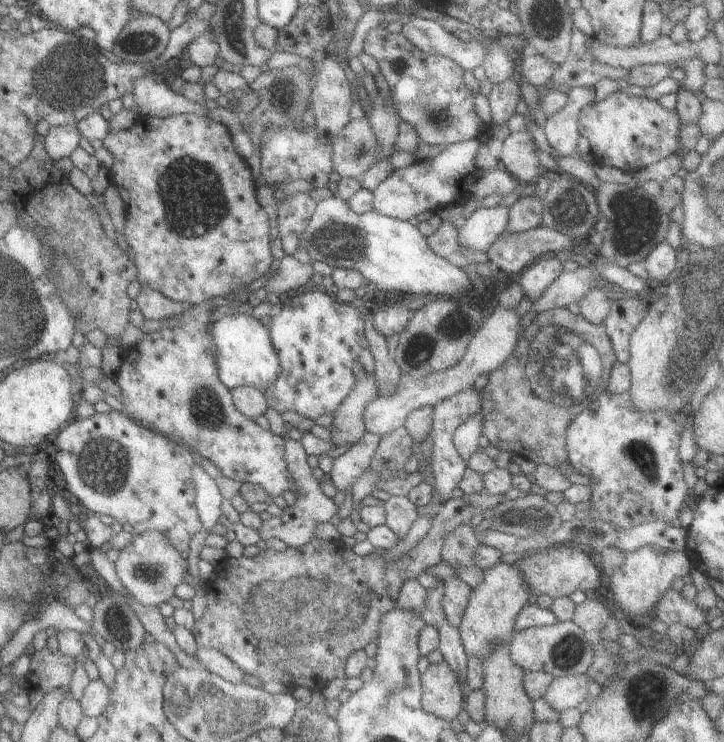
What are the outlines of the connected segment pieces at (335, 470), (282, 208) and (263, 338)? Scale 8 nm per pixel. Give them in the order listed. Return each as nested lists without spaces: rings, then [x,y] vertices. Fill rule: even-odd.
[[[365,432],[347,451],[332,460],[329,478],[337,491],[350,492],[351,485],[369,469],[369,460],[381,437]]]
[[[291,193],[276,201],[275,214],[279,242],[285,255],[292,255],[298,247],[299,235],[307,226],[316,203],[307,193]]]
[[[233,313],[213,321],[209,330],[221,384],[229,390],[249,385],[263,392],[275,382],[280,366],[268,335],[268,327],[246,313]]]

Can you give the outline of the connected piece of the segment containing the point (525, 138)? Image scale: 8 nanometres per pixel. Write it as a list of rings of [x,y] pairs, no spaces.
[[[520,130],[517,132],[510,132],[502,141],[501,150],[498,155],[498,160],[505,166],[508,173],[511,173],[521,184],[533,185],[535,179],[538,177],[537,155],[535,150],[538,144],[535,142],[532,134],[528,130]]]

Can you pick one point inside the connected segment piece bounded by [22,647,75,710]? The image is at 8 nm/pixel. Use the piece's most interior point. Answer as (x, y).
(48, 670)

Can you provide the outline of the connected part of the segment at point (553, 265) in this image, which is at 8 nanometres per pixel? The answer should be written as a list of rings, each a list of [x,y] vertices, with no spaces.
[[[536,258],[522,270],[517,278],[517,284],[523,296],[530,302],[535,302],[543,291],[551,284],[562,271],[562,264],[555,258]]]

